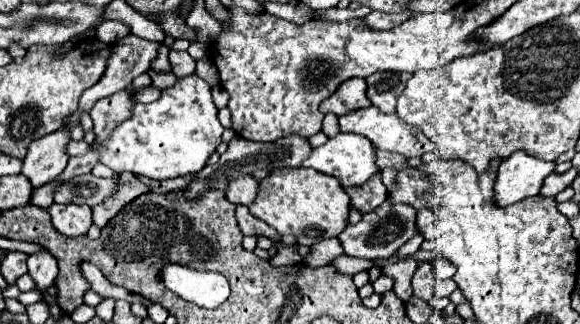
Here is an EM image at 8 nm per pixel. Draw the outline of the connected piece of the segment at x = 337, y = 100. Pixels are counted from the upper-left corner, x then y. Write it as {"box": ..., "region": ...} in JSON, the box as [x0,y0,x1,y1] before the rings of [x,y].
{"box":[319,78,371,116],"region":[[[351,78],[347,82],[343,82],[331,98],[323,100],[319,110],[323,114],[333,112],[333,114],[341,116],[343,112],[351,112],[351,110],[367,108],[367,106],[371,106],[371,100],[367,98],[367,82],[365,82],[365,78]]]}

